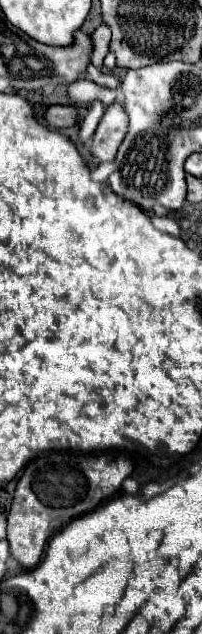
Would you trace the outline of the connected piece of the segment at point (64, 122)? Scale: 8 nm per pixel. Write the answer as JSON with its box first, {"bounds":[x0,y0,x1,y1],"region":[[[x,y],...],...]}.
{"bounds":[45,105,77,129],"region":[[[51,105],[45,111],[45,125],[51,129],[65,129],[77,121],[77,111],[73,105]]]}

